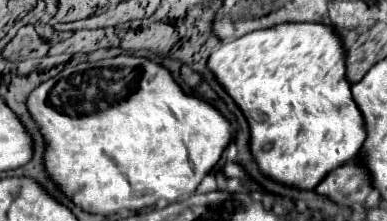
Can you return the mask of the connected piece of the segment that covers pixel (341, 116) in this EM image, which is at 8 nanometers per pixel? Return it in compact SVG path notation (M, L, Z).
M279 23L225 41L211 53L207 67L243 109L251 127L251 151L259 169L279 183L313 189L329 171L355 157L367 139L367 125L347 81L343 41L323 23Z

